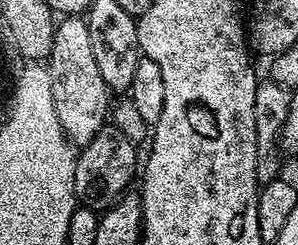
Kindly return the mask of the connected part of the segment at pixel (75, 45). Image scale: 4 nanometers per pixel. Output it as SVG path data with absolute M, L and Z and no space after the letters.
M64 16L52 38L52 53L47 60L55 115L69 142L82 147L106 126L109 115L109 90L93 56L87 22L82 16Z

